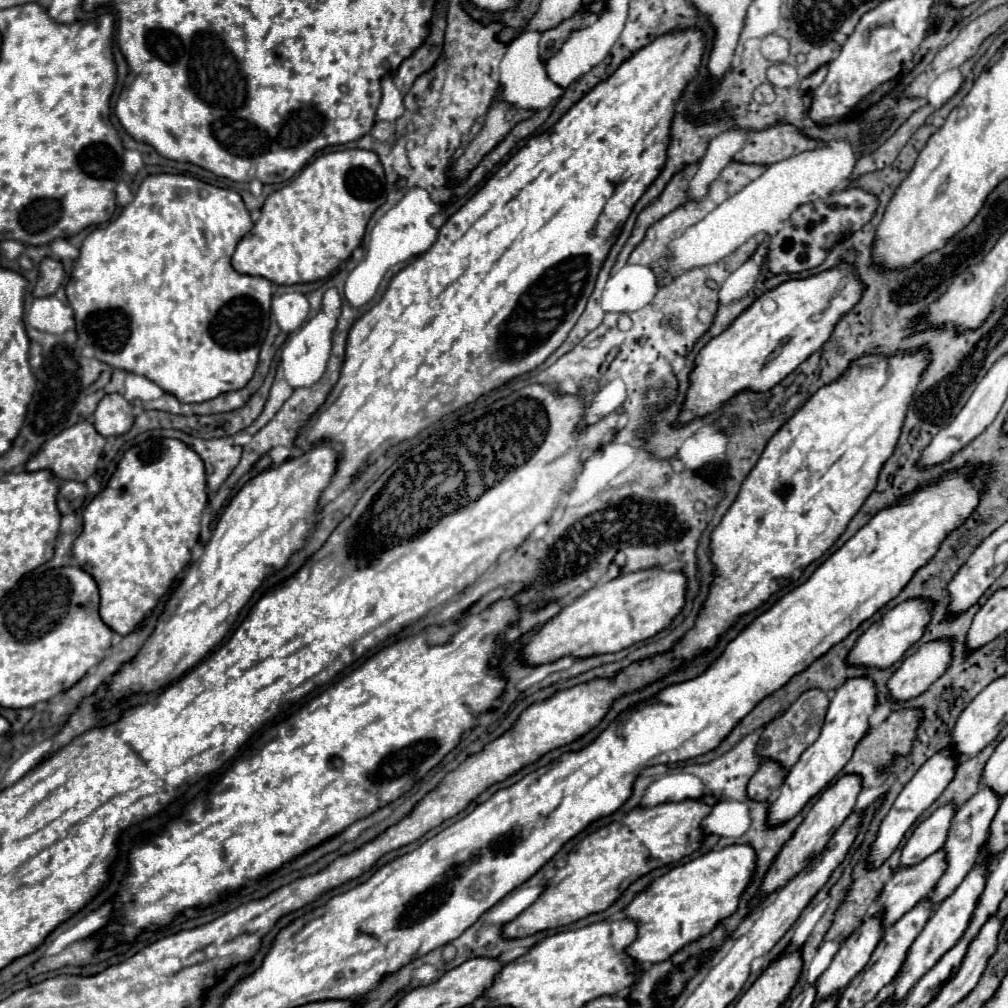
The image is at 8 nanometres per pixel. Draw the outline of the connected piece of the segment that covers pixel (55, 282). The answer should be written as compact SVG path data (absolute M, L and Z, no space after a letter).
M44 258L40 262L40 276L38 276L38 284L34 288L34 296L52 296L60 284L64 282L64 266L60 260L54 258Z

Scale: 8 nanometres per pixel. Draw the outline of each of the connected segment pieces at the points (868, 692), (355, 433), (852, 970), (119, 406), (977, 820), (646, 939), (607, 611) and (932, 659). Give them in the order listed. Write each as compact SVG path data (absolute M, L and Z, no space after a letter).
M858 676L858 678L848 678L836 692L836 696L830 700L828 714L822 726L822 732L818 740L804 750L800 760L790 768L784 786L780 790L780 796L770 804L768 812L768 824L778 826L784 824L786 820L794 818L804 804L822 792L846 766L846 762L852 758L856 746L868 732L868 718L876 710L876 684L870 676Z
M684 28L684 32L668 32L668 36L660 36L660 40L654 40L652 44L648 44L648 48L636 52L632 60L620 64L620 68L612 76L608 76L608 80L596 84L596 88L592 88L580 102L576 102L550 130L532 136L454 216L448 218L448 222L438 230L436 242L390 280L390 286L384 292L382 300L376 306L372 306L362 318L356 320L356 324L348 334L346 360L340 372L340 380L332 388L324 406L310 418L310 422L306 424L306 428L300 432L296 440L298 448L304 452L310 450L312 444L320 442L322 438L330 438L334 444L342 446L338 470L330 486L320 498L322 506L332 502L348 486L348 480L356 478L360 470L364 470L364 466L372 464L390 446L416 436L420 430L438 422L442 416L466 404L472 404L482 394L488 394L490 390L506 384L508 380L534 370L566 340L568 332L574 328L576 320L580 318L580 312L584 312L584 304L592 294L596 276L612 244L616 242L624 222L628 220L634 204L650 188L650 184L658 178L658 174L666 164L666 150L670 144L670 128L676 114L676 104L682 98L684 88L698 76L704 50L706 50L706 34L698 28Z
M868 914L860 924L860 928L856 928L856 932L852 932L844 940L832 964L818 978L818 1000L842 992L842 988L846 988L850 980L868 964L882 936L884 926L880 924L880 916Z
M106 394L94 412L94 426L106 438L126 434L134 426L132 404L120 394Z
M982 786L976 792L976 796L972 796L972 800L968 800L968 804L964 804L964 808L958 808L958 812L952 820L952 826L950 826L948 840L944 844L948 868L930 894L934 900L934 906L938 906L944 898L948 898L960 886L960 882L972 870L972 866L976 864L980 852L984 850L984 844L988 842L988 828L992 824L992 816L996 816L996 808L1000 808L1000 800L1002 800L1002 796L996 796L996 792L992 792L992 788Z
M732 844L710 850L656 878L650 888L638 894L624 910L624 914L638 924L638 938L628 948L628 954L640 964L656 964L668 960L686 944L710 934L716 924L738 910L740 898L752 882L752 872L756 872L756 852L752 852L748 844Z
M646 568L622 574L610 582L596 584L572 604L568 604L556 618L552 618L540 632L532 636L524 648L522 660L534 666L554 662L566 654L594 656L604 652L618 652L640 640L656 636L664 630L684 608L684 594L688 578L682 570Z
M930 640L928 644L922 644L918 648L918 652L908 656L902 662L902 666L894 672L894 676L890 678L890 682L888 682L890 696L894 700L910 700L910 698L922 694L928 686L932 686L950 668L950 664L952 664L952 648L954 648L952 640Z

